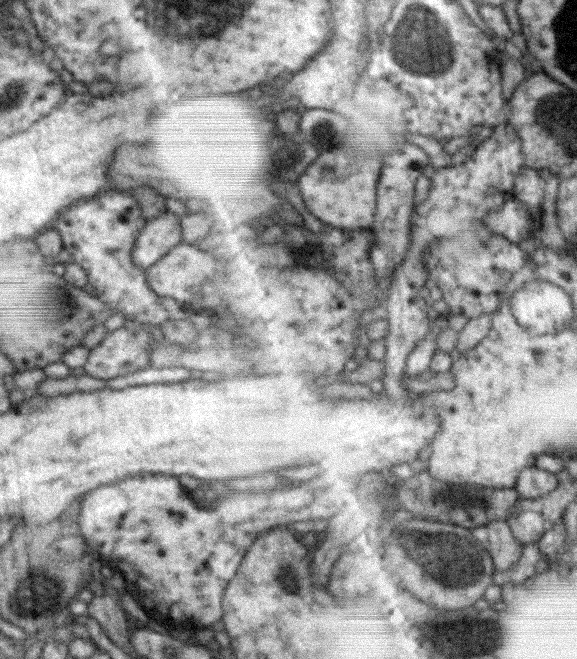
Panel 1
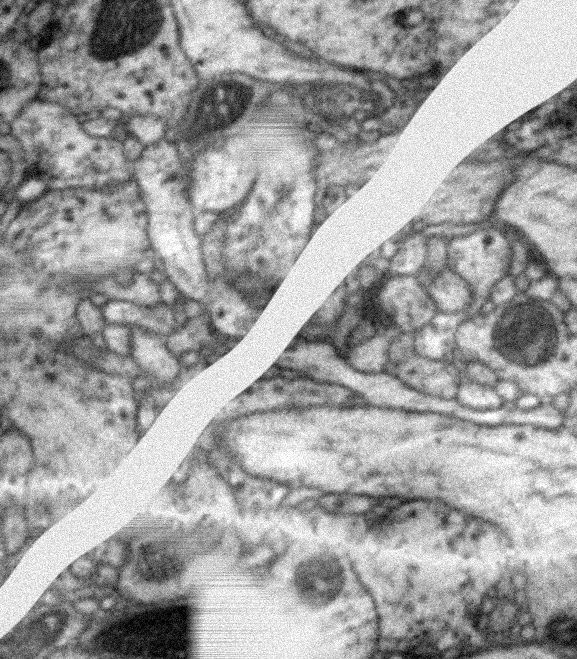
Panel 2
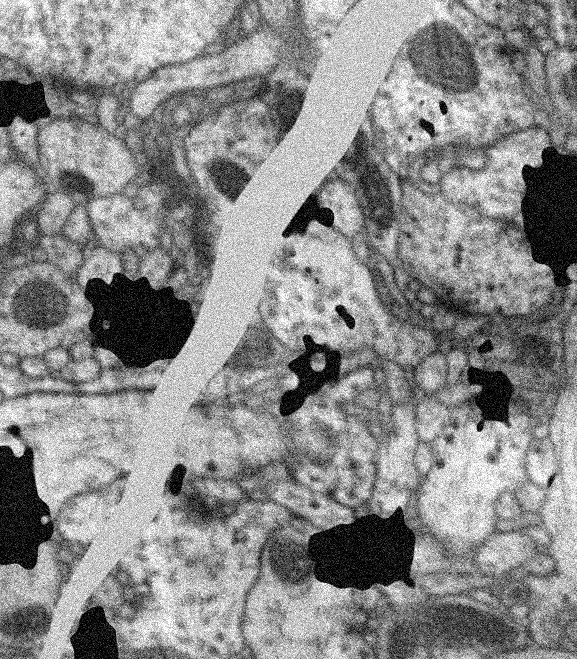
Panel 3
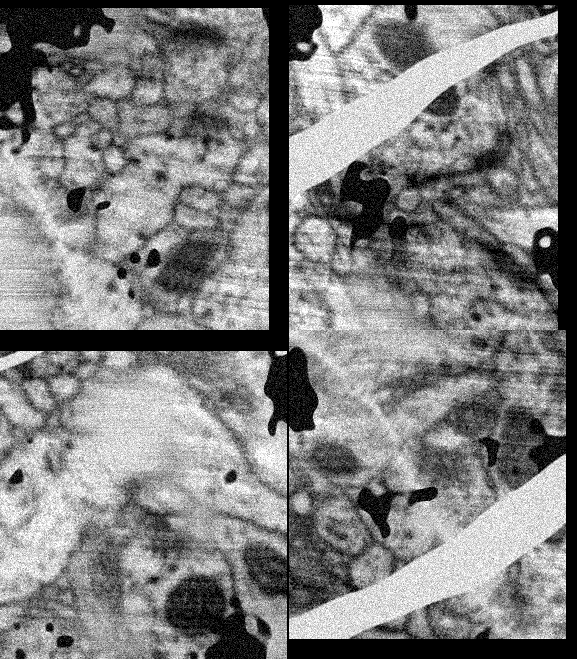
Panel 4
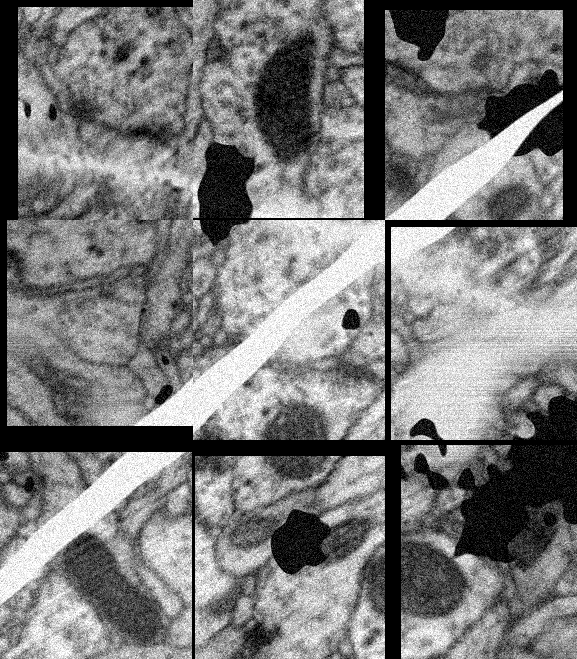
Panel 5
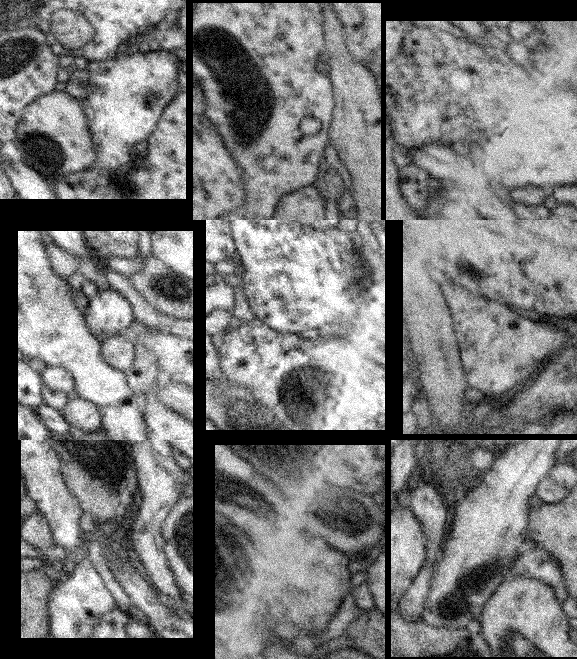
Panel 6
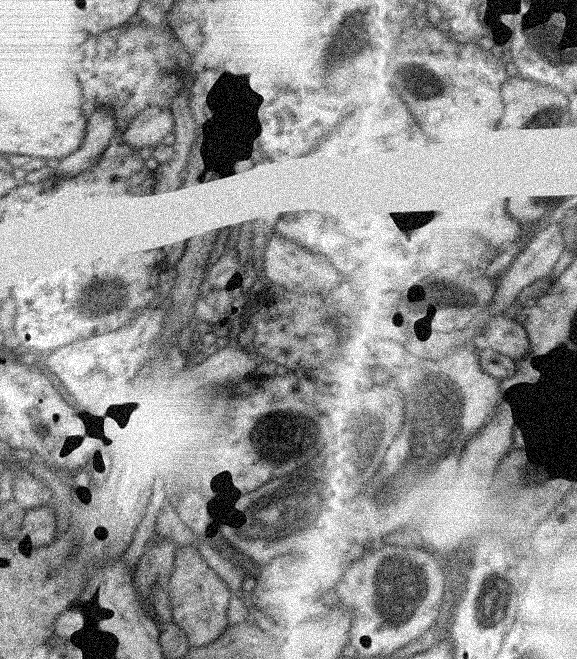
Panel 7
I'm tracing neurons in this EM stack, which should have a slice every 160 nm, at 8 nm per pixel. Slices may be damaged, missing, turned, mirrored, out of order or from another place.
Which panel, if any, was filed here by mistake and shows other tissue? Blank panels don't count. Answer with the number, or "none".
none

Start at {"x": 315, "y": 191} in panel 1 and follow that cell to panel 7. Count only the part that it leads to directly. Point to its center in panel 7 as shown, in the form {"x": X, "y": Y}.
{"x": 287, "y": 264}

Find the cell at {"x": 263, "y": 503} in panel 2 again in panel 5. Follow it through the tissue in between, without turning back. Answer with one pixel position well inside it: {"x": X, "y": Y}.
{"x": 282, "y": 426}

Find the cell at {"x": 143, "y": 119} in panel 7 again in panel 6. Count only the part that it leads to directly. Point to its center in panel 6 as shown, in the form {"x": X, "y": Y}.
{"x": 440, "y": 162}

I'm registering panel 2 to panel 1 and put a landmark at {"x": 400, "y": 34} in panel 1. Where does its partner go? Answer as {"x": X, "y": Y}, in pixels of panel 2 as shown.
{"x": 150, "y": 3}

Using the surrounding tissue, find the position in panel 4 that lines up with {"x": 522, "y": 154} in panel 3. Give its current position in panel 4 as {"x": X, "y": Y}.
{"x": 505, "y": 184}

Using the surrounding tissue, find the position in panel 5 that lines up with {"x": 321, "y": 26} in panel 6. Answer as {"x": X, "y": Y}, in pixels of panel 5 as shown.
{"x": 206, "y": 4}

